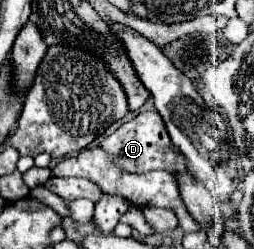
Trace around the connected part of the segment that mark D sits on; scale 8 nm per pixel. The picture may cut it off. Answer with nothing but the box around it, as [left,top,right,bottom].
[100,112,186,174]

